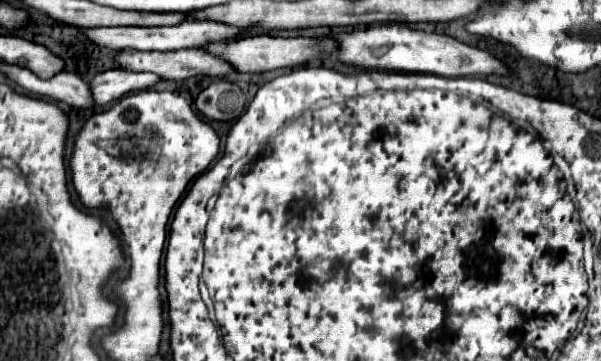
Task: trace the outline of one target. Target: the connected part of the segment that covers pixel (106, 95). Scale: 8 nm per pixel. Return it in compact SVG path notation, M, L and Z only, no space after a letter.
M109 69L109 71L97 73L91 79L89 89L95 105L109 105L121 99L125 93L149 89L157 81L159 79L153 73L131 73L121 69Z

